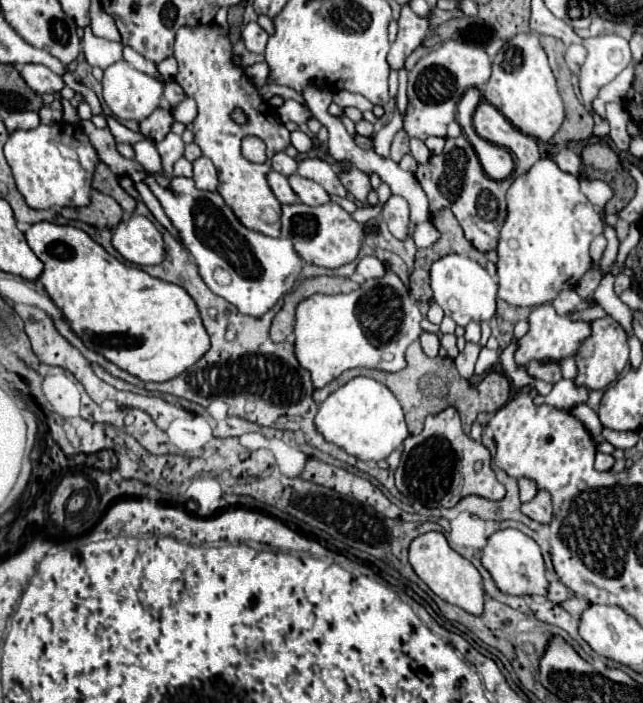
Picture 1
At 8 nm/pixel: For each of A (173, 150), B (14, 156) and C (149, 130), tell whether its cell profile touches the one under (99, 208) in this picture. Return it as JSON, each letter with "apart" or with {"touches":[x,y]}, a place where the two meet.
{"A":"apart","B":{"touches":[79,206]},"C":"apart"}

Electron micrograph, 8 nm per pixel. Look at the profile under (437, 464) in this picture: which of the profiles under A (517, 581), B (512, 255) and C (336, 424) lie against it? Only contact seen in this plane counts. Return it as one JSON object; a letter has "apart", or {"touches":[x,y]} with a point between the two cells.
{"A":"apart","B":"apart","C":{"touches":[403,441]}}

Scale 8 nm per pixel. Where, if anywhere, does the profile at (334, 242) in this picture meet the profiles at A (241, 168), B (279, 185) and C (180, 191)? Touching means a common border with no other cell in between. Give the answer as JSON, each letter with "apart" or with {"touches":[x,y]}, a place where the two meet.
{"A":{"touches":[281,221]},"B":{"touches":[290,204]},"C":{"touches":[293,246]}}

